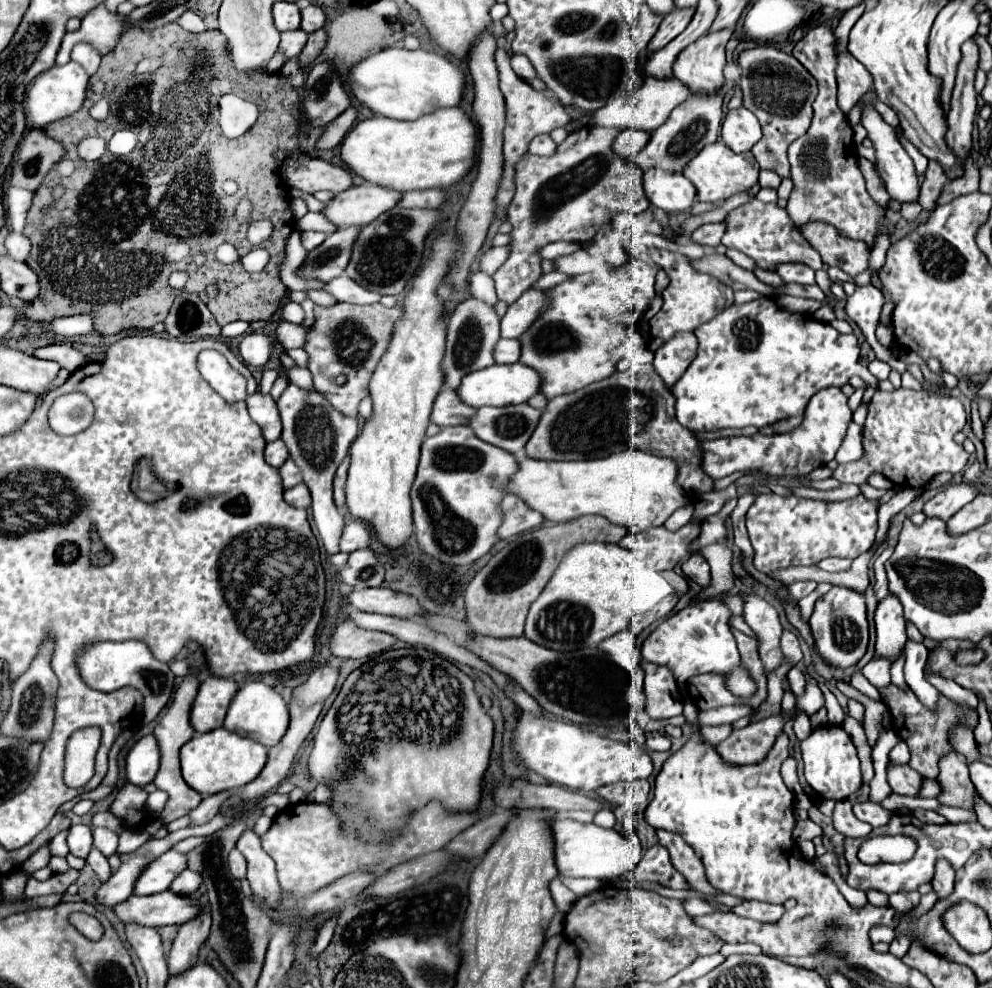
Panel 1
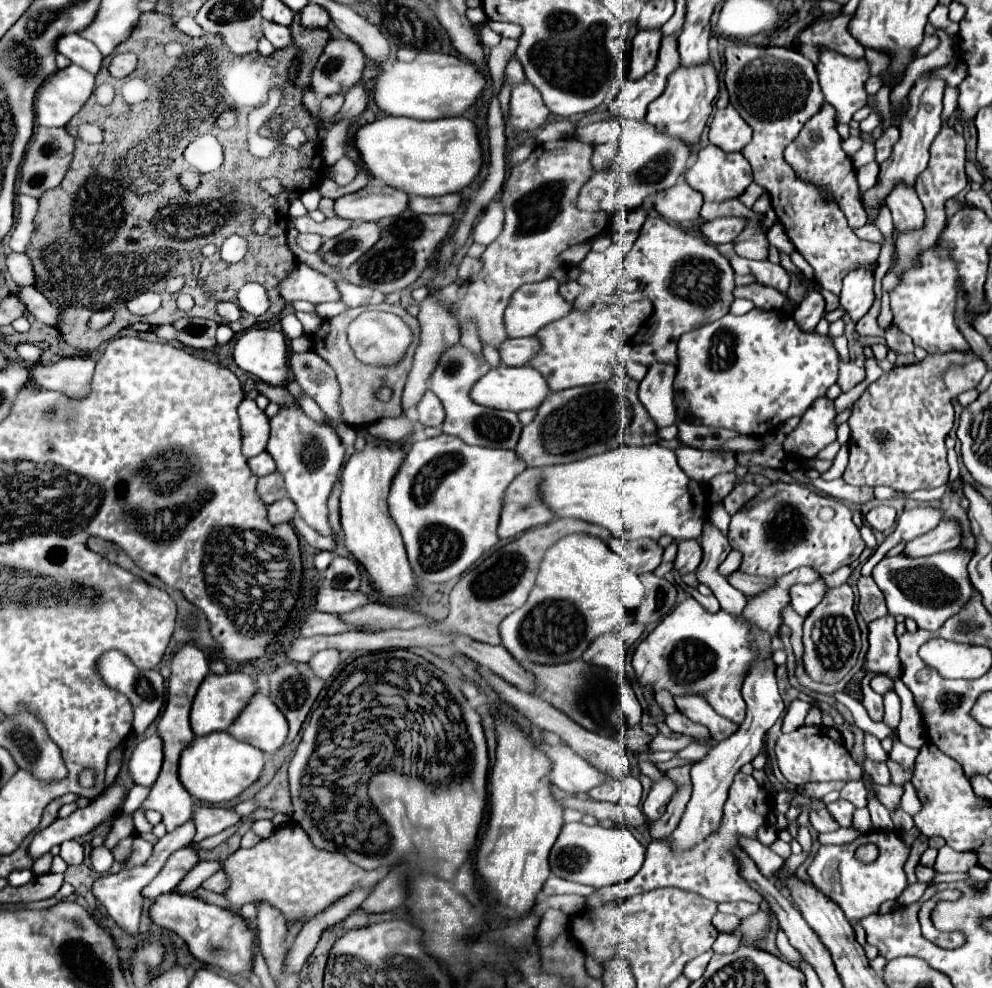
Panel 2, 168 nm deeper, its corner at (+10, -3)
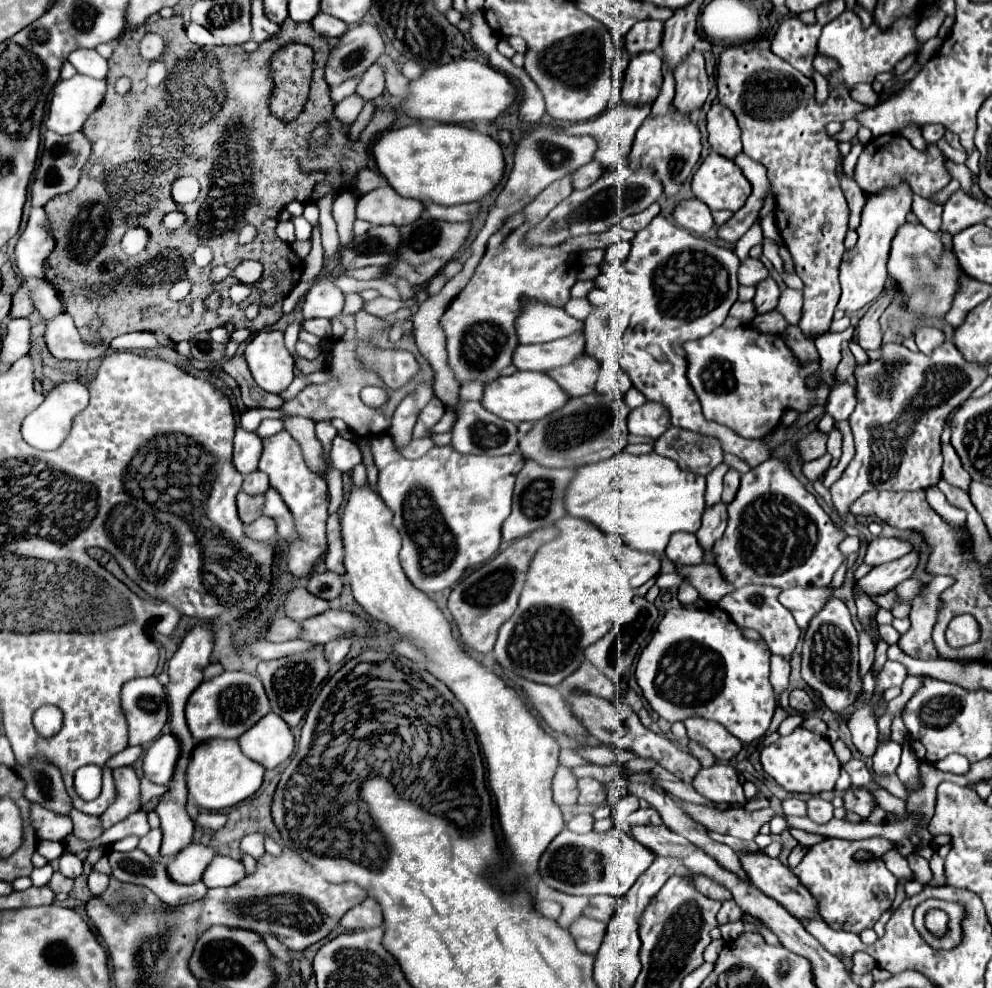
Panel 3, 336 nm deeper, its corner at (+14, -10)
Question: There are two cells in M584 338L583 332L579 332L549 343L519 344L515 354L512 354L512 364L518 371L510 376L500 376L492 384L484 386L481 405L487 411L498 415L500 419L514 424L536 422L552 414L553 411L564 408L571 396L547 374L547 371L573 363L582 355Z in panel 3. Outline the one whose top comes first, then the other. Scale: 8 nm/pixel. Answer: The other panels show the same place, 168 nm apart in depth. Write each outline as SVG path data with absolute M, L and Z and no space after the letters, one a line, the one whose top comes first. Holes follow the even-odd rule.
M573 334L542 344L519 344L512 354L512 364L518 370L547 373L573 363L584 351L584 334Z
M518 370L510 376L500 376L492 384L484 386L481 405L487 411L495 413L506 421L519 424L523 422L536 422L552 414L553 411L564 408L571 398L567 391L552 379L547 373L537 371Z

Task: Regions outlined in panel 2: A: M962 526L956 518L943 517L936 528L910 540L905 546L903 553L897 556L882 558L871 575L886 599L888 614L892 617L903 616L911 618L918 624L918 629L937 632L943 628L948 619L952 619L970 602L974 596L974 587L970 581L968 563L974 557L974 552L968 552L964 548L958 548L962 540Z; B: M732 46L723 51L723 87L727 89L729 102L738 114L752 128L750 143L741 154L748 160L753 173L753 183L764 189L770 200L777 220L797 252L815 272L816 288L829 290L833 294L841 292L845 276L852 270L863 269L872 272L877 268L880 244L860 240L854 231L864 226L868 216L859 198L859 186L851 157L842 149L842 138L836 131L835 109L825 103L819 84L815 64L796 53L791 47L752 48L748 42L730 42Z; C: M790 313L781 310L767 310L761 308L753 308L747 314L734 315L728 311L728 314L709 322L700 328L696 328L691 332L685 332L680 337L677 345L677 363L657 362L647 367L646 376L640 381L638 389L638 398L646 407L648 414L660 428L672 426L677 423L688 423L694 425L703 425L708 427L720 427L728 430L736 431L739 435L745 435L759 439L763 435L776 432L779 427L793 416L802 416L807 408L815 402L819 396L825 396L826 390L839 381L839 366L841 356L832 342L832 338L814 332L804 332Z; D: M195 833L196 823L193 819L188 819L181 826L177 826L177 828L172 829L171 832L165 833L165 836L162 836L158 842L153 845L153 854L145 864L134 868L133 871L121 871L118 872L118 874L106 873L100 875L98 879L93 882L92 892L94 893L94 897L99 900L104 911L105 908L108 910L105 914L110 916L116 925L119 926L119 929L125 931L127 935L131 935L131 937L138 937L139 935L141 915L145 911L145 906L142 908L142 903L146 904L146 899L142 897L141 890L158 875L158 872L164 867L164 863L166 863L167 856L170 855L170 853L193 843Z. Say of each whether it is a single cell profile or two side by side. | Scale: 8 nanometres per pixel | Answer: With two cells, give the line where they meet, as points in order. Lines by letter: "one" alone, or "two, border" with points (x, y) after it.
A: two, border (957, 547), (918, 557), (911, 557), (902, 553)
B: two, border (825, 103), (799, 129), (783, 150), (782, 157), (800, 179), (831, 195), (853, 231)
C: two, border (677, 363), (672, 382), (673, 405), (677, 422)
D: one

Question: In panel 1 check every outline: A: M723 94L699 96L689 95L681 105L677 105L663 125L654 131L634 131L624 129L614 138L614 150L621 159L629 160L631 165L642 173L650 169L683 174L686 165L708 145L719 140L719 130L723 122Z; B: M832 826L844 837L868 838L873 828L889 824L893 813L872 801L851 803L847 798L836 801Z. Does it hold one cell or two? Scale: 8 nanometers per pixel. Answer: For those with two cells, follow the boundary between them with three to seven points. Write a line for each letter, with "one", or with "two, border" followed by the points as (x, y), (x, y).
A: two, border (649, 132), (646, 144), (628, 159)
B: two, border (853, 804), (852, 812), (872, 828)

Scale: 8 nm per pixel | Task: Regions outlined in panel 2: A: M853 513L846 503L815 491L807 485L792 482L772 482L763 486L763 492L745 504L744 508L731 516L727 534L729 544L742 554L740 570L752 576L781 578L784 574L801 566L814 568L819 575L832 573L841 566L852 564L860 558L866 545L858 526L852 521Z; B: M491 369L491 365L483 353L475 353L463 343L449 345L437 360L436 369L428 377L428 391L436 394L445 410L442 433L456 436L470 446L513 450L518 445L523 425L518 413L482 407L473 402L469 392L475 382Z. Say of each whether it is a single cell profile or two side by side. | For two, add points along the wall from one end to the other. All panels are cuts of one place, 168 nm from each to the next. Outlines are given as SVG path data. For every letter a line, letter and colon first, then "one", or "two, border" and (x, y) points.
A: one
B: one

